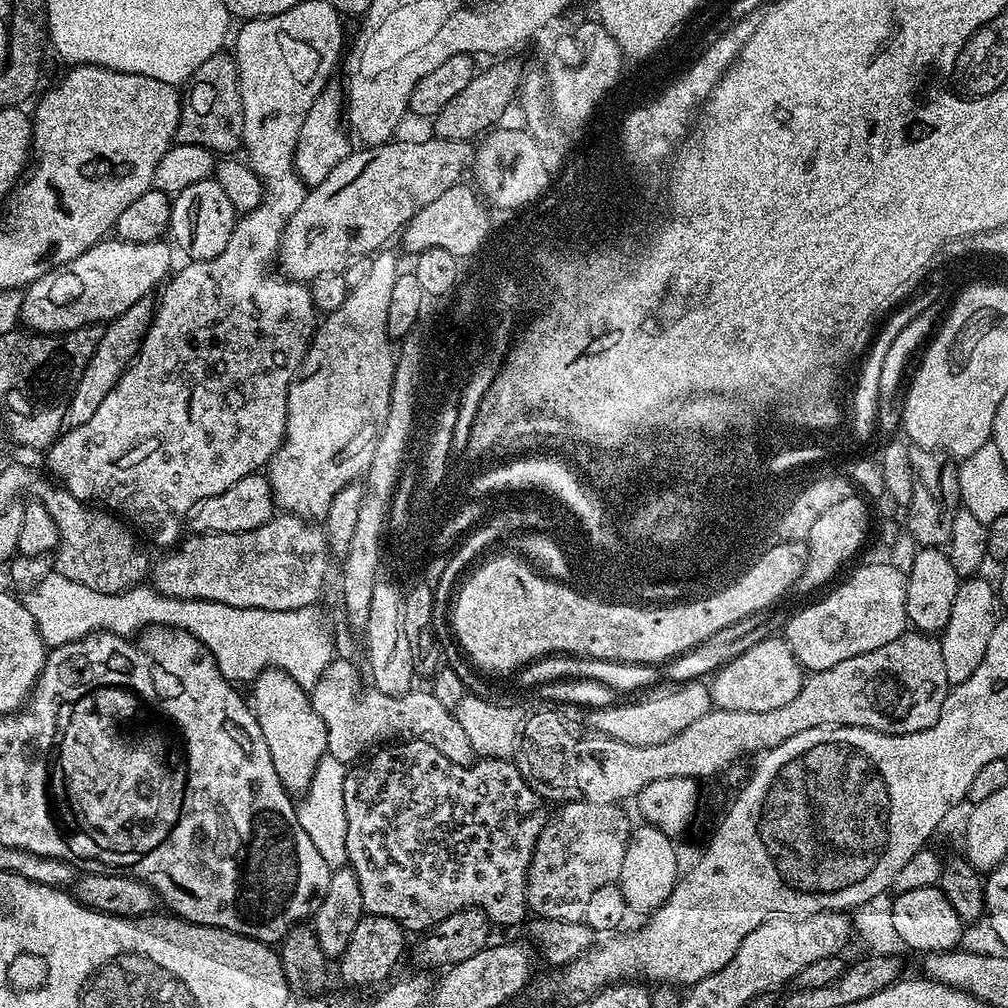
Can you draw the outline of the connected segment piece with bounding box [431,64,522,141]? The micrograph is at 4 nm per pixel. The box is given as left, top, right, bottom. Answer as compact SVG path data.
M496 64L493 68L477 71L473 76L470 86L466 86L466 90L462 90L462 94L457 94L455 98L450 98L450 102L446 102L446 106L442 106L442 110L431 121L432 128L437 137L441 140L470 140L475 141L477 138L483 137L489 130L495 129L501 123L500 120L504 116L504 111L511 109L511 98L515 92L520 91L520 81L522 79L522 68L516 64Z

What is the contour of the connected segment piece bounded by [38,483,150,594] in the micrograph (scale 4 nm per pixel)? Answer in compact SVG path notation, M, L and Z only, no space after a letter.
M52 484L41 486L38 500L50 510L50 518L54 518L54 526L58 526L60 547L54 553L54 564L60 573L102 594L127 592L139 585L143 581L140 579L149 575L150 559L128 533L129 525L117 519L111 511L101 510L70 494L63 486Z

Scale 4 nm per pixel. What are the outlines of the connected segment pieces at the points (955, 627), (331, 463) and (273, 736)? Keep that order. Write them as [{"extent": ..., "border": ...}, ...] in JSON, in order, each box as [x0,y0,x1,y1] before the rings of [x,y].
[{"extent":[938,578,998,686],"border":[[[968,578],[963,581],[954,594],[954,602],[950,606],[950,618],[938,639],[942,646],[942,663],[946,665],[946,678],[949,685],[955,686],[966,682],[978,666],[982,666],[982,658],[986,658],[986,646],[990,646],[990,634],[994,634],[998,619],[998,592],[988,580]]]},{"extent":[266,250,398,522],"border":[[[384,250],[372,256],[370,274],[366,276],[365,281],[350,289],[346,302],[342,302],[342,306],[338,306],[338,310],[327,313],[319,321],[312,337],[312,342],[308,346],[308,353],[305,354],[304,360],[300,364],[300,371],[297,372],[295,380],[288,388],[288,421],[284,431],[284,440],[266,465],[268,484],[272,487],[272,498],[275,507],[281,513],[300,516],[301,519],[309,522],[319,521],[328,515],[330,502],[334,502],[338,492],[348,484],[357,483],[367,473],[370,464],[374,462],[374,450],[378,450],[378,440],[384,430],[384,423],[388,418],[388,403],[392,401],[392,378],[396,373],[397,361],[394,352],[392,356],[393,341],[388,335],[388,311],[390,310],[390,293],[394,290],[398,267],[396,268],[395,254],[388,251]]]},{"extent":[250,668,328,794],"border":[[[265,668],[251,681],[250,688],[250,707],[258,726],[262,726],[262,738],[266,738],[282,786],[289,794],[303,793],[312,781],[318,762],[328,750],[322,718],[318,718],[309,693],[280,668]]]}]

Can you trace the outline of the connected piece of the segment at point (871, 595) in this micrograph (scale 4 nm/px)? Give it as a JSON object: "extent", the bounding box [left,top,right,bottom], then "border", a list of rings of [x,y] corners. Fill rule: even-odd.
{"extent":[784,562,908,672],"border":[[[889,562],[868,564],[858,569],[826,598],[794,615],[786,626],[784,638],[800,665],[810,672],[829,669],[846,658],[878,649],[879,646],[903,635],[908,626],[905,614],[906,580],[905,573],[894,568]]]}

